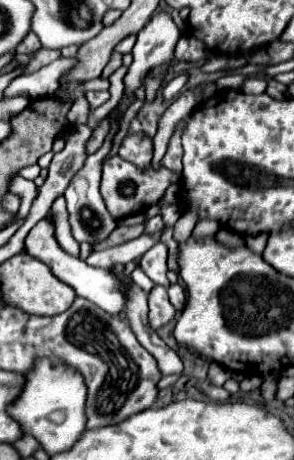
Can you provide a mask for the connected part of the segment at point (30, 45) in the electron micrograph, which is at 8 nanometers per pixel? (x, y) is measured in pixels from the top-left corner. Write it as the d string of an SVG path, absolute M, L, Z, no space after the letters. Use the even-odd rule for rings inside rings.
M29 33L27 39L19 45L17 53L27 53L27 55L31 55L31 53L35 53L37 49L41 49L41 43L39 43L39 39L35 37L35 33Z

